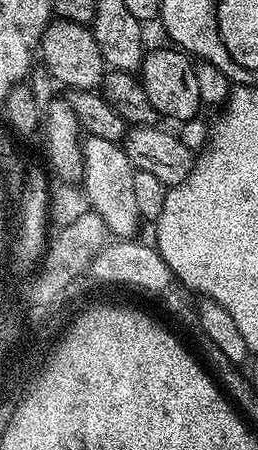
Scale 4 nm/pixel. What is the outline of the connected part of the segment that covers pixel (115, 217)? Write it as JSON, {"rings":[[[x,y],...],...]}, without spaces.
{"rings":[[[85,136],[84,146],[84,176],[82,188],[88,197],[91,212],[102,215],[108,232],[116,239],[132,239],[140,229],[140,197],[136,194],[137,170],[132,168],[128,154],[117,142]]]}

